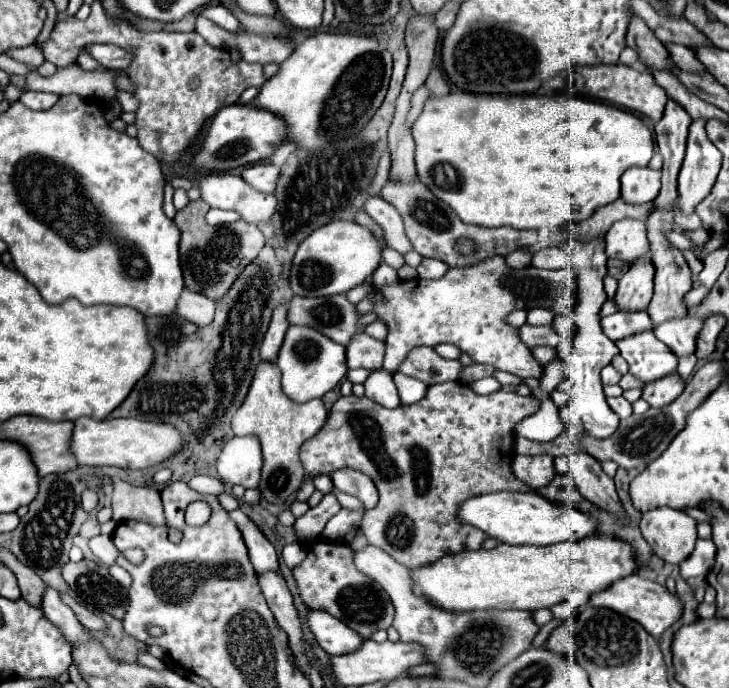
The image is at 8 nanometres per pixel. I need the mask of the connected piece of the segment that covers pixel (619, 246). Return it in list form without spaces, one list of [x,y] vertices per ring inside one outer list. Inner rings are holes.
[[[638,219],[616,221],[606,233],[606,255],[612,259],[632,263],[648,251],[650,243],[646,237],[646,225]]]

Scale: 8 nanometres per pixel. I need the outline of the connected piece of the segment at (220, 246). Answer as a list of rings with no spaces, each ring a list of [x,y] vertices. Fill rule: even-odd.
[[[192,201],[182,211],[176,213],[174,223],[182,231],[180,239],[180,263],[184,271],[184,283],[188,289],[194,289],[196,293],[204,293],[210,299],[220,299],[236,281],[238,273],[258,257],[260,249],[264,247],[264,235],[258,231],[256,225],[246,223],[244,219],[238,219],[236,223],[224,225],[224,227],[212,227],[206,223],[204,213],[208,207],[204,201]]]

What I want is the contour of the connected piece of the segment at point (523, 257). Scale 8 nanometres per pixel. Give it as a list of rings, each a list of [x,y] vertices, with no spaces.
[[[514,251],[514,253],[510,253],[508,257],[506,257],[506,261],[508,261],[508,265],[510,267],[514,267],[514,269],[520,269],[520,267],[526,267],[526,265],[530,265],[530,261],[532,261],[532,253],[530,251]]]

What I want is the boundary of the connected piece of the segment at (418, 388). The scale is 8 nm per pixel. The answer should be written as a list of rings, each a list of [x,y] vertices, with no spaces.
[[[394,373],[394,383],[398,387],[398,395],[402,399],[402,405],[412,405],[420,401],[426,393],[426,385],[414,377],[406,377],[402,373]]]

